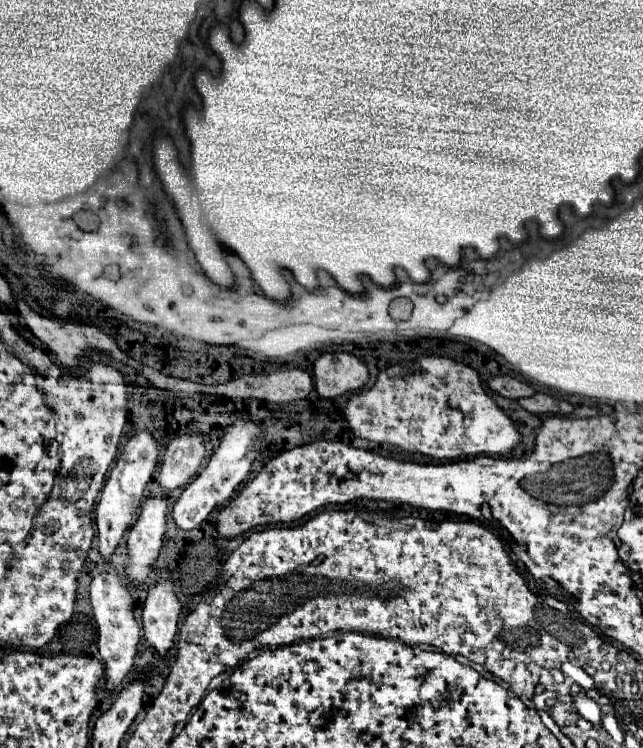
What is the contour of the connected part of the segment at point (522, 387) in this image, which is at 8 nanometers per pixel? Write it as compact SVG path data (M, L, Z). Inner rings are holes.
M496 376L488 382L488 386L498 392L500 396L504 398L512 398L512 400L518 400L518 398L524 398L524 396L532 396L534 394L534 388L518 378L512 378L512 376Z

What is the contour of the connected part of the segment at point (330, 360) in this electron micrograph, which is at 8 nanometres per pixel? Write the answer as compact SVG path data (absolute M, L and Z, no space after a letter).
M326 352L316 358L314 386L322 398L336 398L344 392L358 390L368 380L368 368L348 352Z

